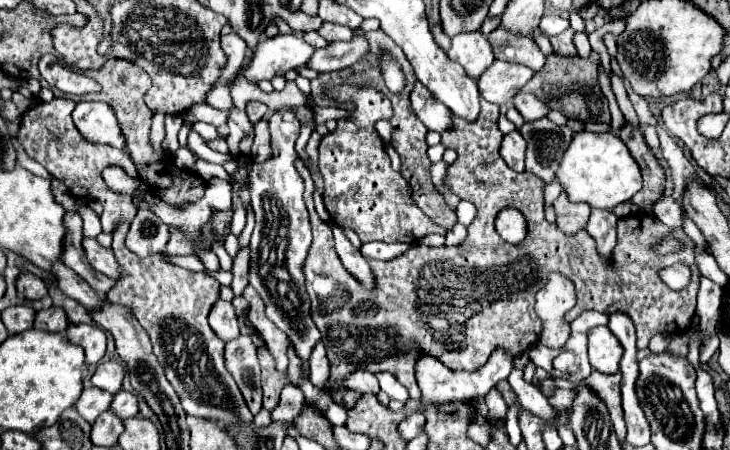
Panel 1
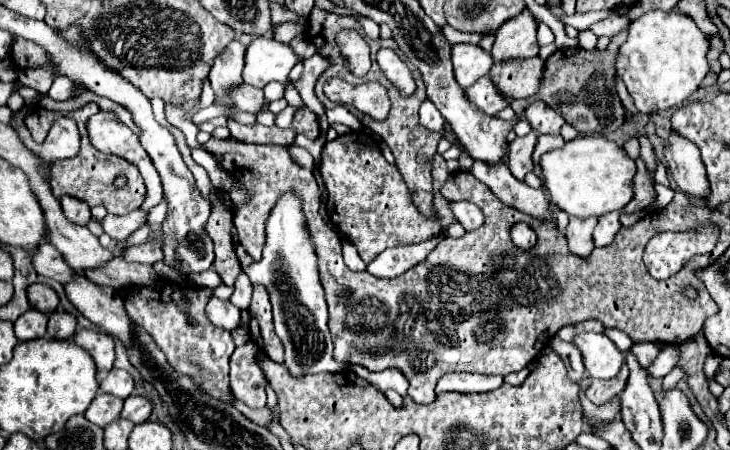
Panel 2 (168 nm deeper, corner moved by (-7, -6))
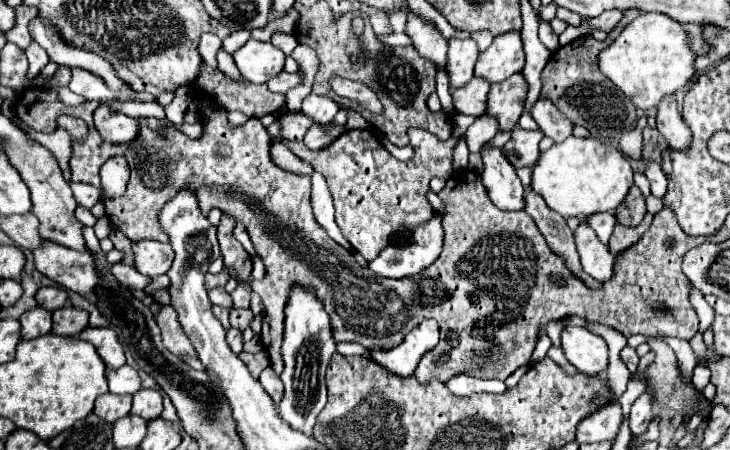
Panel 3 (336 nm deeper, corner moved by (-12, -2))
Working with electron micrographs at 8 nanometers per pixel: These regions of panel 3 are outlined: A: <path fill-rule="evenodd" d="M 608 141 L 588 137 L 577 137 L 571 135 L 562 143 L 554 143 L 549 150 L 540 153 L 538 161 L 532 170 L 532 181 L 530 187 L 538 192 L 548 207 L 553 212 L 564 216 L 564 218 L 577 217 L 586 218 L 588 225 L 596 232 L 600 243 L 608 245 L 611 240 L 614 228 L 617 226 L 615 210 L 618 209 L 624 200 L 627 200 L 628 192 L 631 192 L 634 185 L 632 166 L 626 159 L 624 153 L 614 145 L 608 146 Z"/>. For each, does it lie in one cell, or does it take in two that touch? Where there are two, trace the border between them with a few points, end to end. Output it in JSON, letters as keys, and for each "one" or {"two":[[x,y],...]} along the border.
{"A":{"two":[[614,211],[599,211],[586,218]]}}

